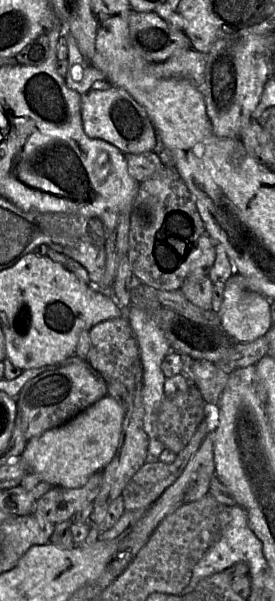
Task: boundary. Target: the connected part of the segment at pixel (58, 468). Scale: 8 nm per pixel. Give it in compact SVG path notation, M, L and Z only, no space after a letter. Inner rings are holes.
M110 396L97 401L65 424L27 441L20 459L28 471L52 486L78 488L113 459L123 430L125 411Z

